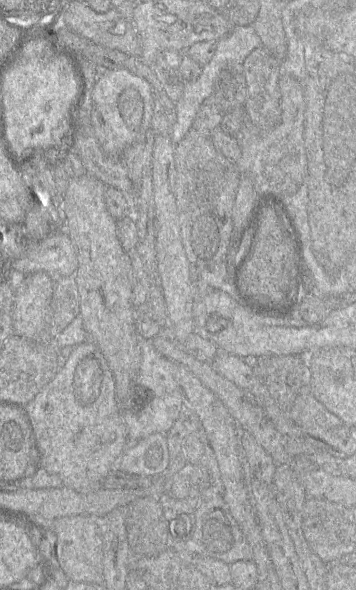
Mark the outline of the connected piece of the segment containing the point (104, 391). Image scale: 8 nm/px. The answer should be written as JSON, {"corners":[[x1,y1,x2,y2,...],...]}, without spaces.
{"corners":[[92,340,85,341,75,346,64,366,59,369,53,379,47,383,30,402,24,403,24,406,25,416,29,418,36,437,35,452,39,457,40,469,43,467,48,472,57,474,62,479,63,485,72,488,77,492,88,493,102,488,101,485,103,480,110,470,117,465,120,456,128,444,128,430,122,419,121,404,116,398,113,373,98,346]]}

